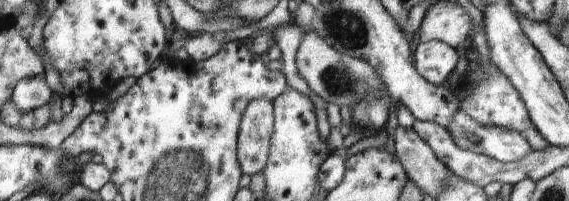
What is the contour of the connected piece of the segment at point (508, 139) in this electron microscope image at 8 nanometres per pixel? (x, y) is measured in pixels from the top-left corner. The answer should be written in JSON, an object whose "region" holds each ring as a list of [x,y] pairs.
{"region":[[[461,109],[445,128],[458,148],[503,163],[518,162],[533,152],[530,142],[521,133],[500,127],[483,127]]]}

